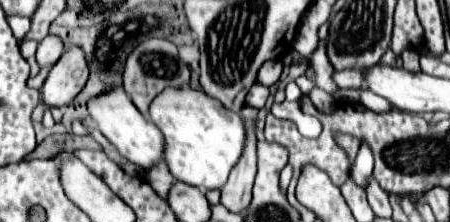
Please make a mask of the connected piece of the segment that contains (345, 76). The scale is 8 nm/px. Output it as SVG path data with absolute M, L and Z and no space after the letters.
M341 70L333 74L333 80L339 88L365 88L365 72L363 70Z

